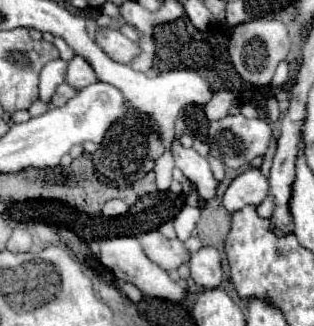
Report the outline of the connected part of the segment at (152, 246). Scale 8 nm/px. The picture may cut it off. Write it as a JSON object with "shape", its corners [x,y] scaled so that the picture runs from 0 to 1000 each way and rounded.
{"shape":[[[506,709],[455,715],[443,733],[462,782],[525,831],[564,825],[576,807],[596,807],[608,794],[608,776],[589,764],[583,739],[532,733]]]}

